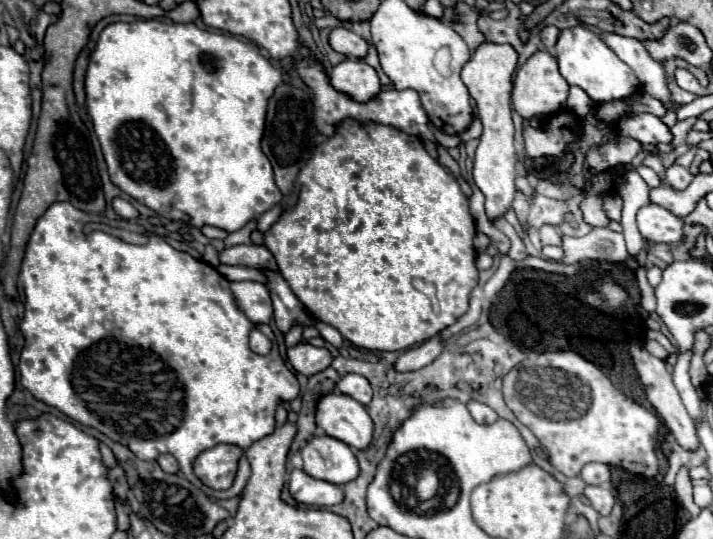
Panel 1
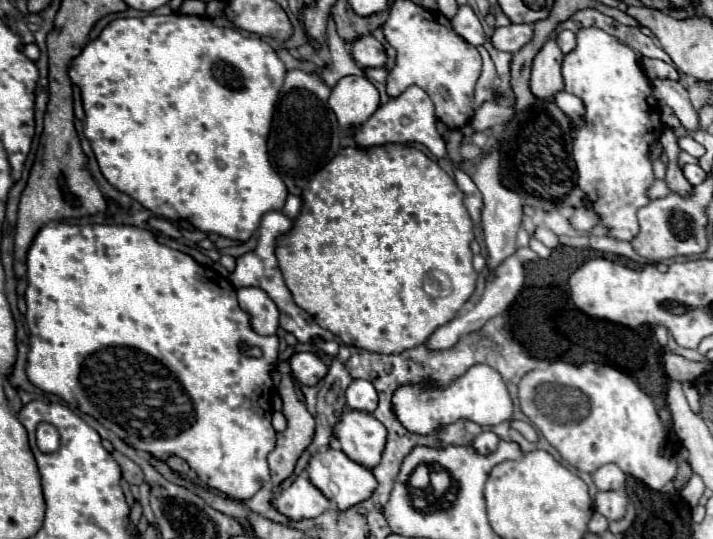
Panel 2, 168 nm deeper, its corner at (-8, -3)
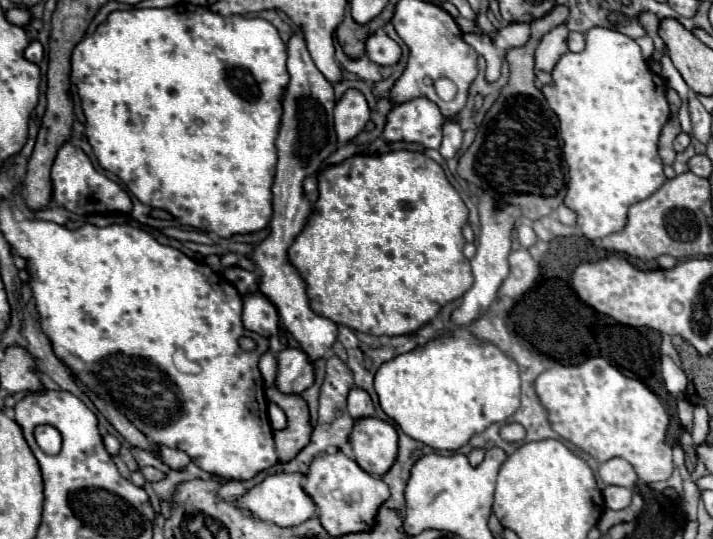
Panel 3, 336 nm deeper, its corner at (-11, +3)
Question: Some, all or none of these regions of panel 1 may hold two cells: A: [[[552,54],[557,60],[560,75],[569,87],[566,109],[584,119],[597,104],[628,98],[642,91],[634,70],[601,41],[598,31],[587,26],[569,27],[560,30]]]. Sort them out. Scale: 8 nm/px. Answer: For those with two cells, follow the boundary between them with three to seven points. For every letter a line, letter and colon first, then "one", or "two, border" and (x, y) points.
A: two, border (571, 86), (579, 86), (596, 104)

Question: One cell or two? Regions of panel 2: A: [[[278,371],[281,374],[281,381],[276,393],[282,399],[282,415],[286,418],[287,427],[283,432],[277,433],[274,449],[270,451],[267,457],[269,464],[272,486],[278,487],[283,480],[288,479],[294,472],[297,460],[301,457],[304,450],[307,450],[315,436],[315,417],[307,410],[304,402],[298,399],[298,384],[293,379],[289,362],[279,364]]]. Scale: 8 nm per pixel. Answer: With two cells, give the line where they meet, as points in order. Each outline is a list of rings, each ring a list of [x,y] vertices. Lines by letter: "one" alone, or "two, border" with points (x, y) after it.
A: one

